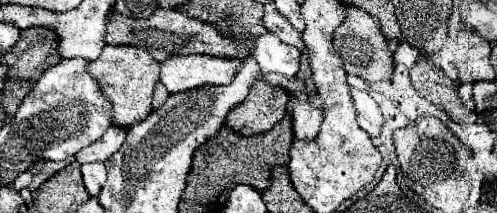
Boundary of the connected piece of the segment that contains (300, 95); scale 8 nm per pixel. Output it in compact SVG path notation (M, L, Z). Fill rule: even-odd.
M275 73L263 75L263 79L269 85L283 87L289 93L295 93L295 107L293 107L293 131L297 139L311 139L319 131L323 109L321 109L321 99L319 95L307 95L303 81L299 79L289 79L289 77L279 77Z

